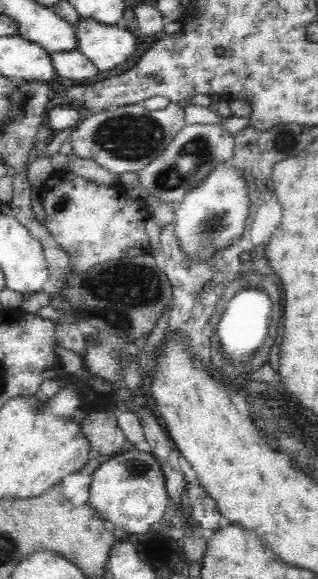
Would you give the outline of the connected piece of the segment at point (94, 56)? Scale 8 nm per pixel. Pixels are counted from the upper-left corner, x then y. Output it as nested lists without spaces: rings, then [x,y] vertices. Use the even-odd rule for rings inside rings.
[[[83,18],[79,25],[75,25],[75,30],[79,38],[78,50],[103,73],[125,65],[135,55],[137,38],[117,25],[103,25]]]

